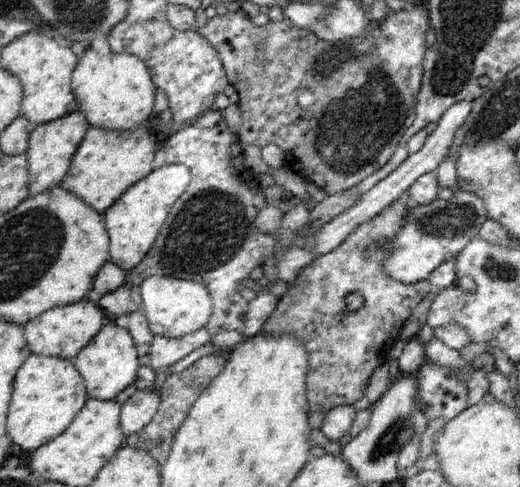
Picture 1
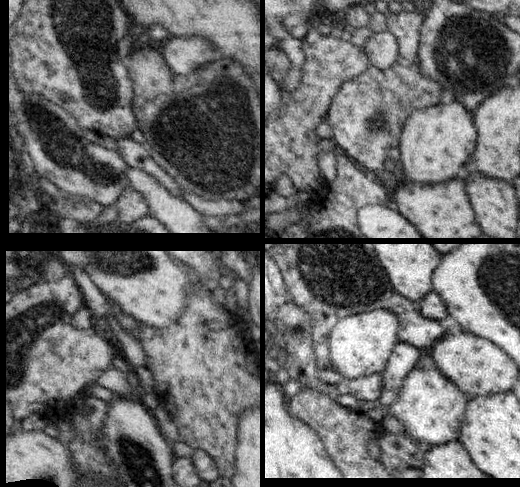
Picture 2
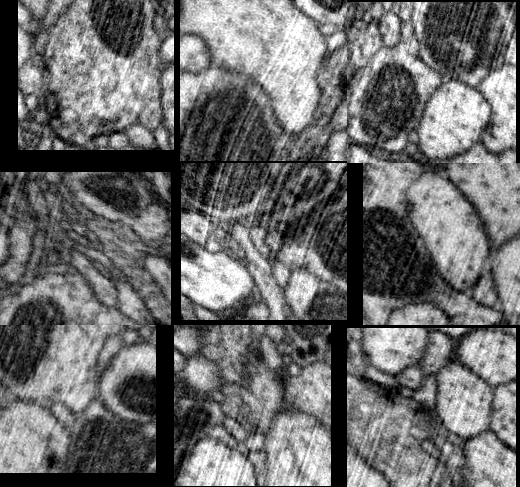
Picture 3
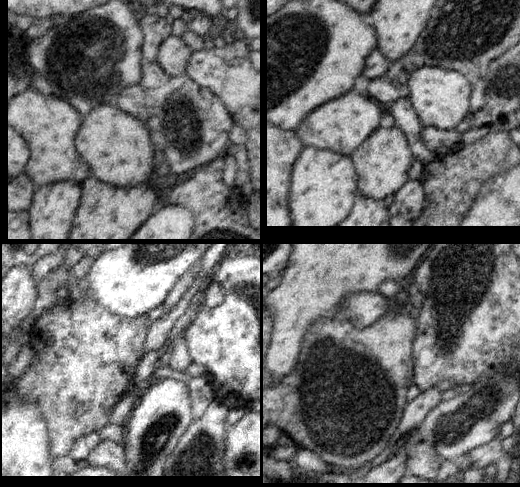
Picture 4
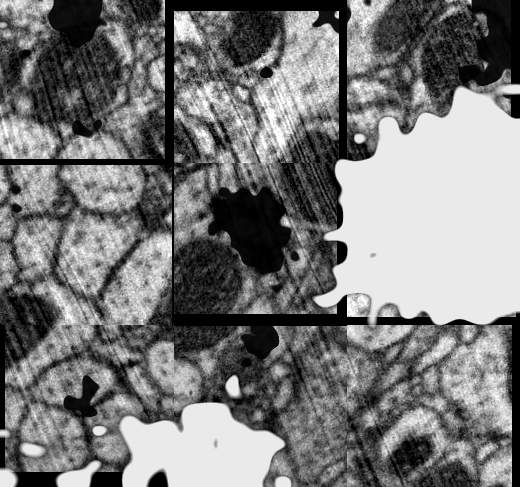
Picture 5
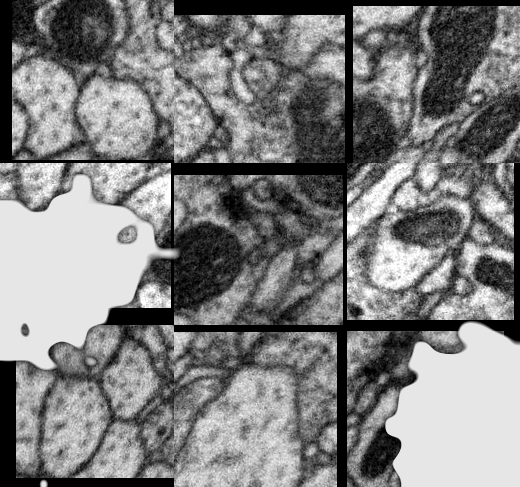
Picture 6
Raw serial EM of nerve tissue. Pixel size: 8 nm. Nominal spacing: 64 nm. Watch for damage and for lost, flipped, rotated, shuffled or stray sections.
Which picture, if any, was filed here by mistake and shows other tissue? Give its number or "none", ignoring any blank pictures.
none

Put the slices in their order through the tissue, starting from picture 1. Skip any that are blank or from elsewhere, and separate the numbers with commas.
1, 6, 2, 4, 5, 3

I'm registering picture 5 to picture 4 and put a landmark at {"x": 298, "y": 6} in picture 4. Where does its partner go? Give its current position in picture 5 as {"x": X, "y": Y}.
{"x": 26, "y": 285}

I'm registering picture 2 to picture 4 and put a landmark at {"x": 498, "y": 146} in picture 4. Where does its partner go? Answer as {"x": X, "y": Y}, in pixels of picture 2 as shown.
{"x": 303, "y": 401}

